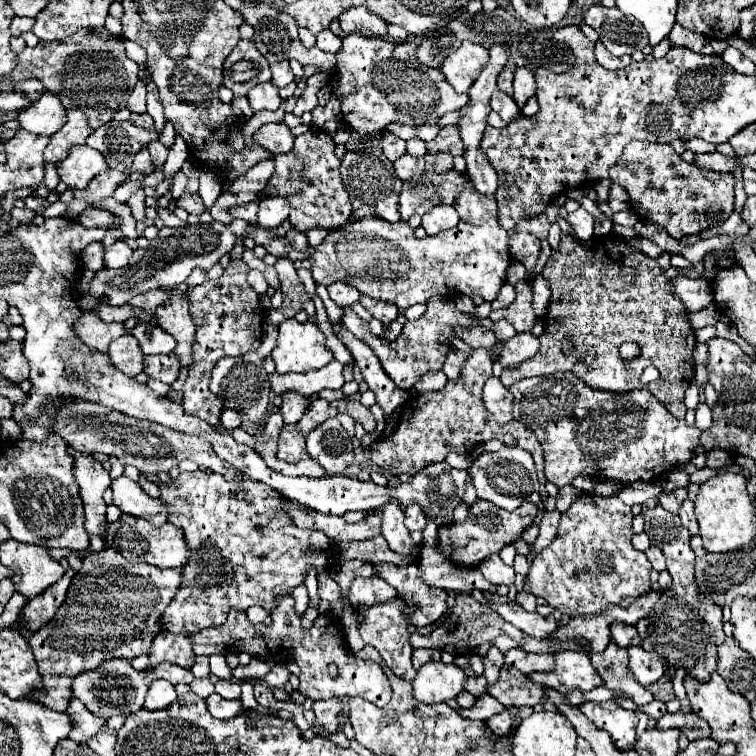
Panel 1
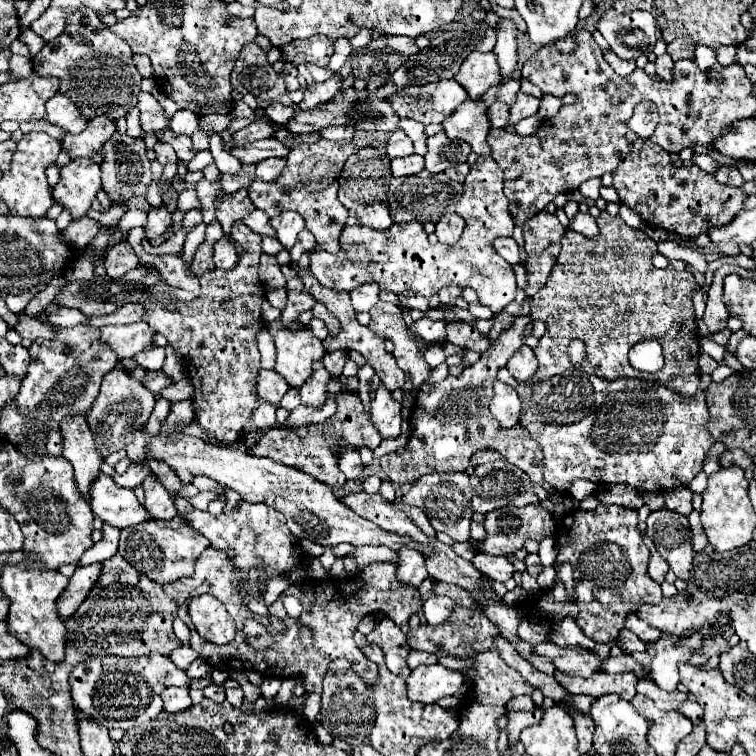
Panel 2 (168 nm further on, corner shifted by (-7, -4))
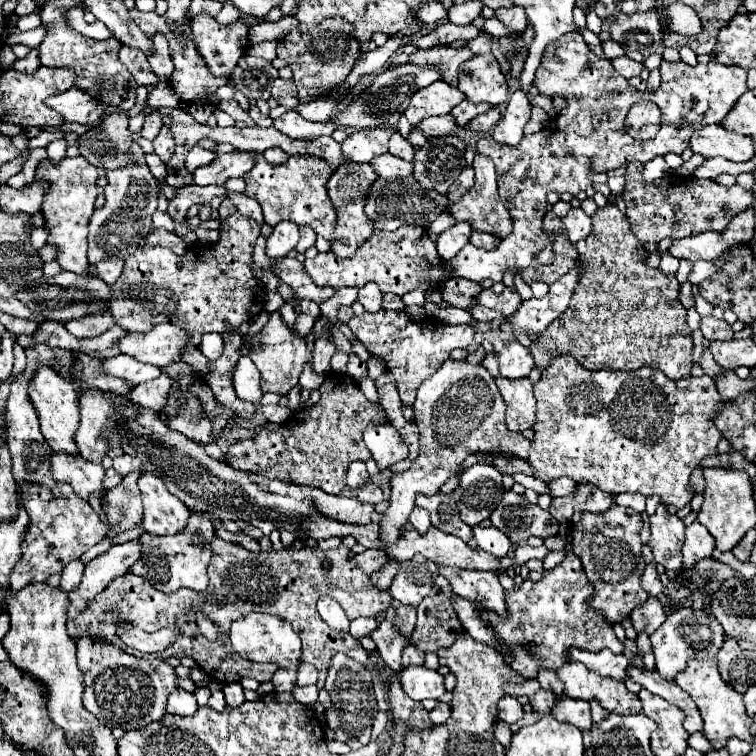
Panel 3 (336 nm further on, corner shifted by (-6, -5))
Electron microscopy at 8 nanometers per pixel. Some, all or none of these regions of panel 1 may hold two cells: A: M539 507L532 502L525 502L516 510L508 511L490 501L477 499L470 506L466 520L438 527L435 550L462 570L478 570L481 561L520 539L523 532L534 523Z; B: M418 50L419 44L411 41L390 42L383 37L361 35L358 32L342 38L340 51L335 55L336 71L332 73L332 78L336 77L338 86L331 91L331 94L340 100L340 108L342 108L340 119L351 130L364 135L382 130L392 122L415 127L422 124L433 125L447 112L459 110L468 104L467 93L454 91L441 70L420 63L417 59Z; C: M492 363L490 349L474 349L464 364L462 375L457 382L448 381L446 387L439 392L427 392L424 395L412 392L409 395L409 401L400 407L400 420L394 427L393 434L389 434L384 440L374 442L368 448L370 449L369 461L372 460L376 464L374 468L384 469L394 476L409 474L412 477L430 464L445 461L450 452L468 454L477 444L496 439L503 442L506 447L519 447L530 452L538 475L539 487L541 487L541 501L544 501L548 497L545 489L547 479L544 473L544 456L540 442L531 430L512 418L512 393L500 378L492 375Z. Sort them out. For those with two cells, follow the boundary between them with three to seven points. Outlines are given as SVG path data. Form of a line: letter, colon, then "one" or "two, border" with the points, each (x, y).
A: one
B: one
C: two, border (492, 376), (483, 384), (483, 404), (498, 423), (507, 423), (512, 418)

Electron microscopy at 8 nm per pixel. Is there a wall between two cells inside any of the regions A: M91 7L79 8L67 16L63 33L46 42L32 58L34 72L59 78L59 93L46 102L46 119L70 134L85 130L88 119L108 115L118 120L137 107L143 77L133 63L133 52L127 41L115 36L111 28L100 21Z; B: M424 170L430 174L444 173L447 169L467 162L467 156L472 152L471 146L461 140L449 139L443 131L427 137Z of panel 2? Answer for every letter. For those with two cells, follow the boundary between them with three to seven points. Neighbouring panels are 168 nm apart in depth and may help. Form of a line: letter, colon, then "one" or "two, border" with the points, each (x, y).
A: two, border (59, 93), (66, 95), (88, 118)
B: one

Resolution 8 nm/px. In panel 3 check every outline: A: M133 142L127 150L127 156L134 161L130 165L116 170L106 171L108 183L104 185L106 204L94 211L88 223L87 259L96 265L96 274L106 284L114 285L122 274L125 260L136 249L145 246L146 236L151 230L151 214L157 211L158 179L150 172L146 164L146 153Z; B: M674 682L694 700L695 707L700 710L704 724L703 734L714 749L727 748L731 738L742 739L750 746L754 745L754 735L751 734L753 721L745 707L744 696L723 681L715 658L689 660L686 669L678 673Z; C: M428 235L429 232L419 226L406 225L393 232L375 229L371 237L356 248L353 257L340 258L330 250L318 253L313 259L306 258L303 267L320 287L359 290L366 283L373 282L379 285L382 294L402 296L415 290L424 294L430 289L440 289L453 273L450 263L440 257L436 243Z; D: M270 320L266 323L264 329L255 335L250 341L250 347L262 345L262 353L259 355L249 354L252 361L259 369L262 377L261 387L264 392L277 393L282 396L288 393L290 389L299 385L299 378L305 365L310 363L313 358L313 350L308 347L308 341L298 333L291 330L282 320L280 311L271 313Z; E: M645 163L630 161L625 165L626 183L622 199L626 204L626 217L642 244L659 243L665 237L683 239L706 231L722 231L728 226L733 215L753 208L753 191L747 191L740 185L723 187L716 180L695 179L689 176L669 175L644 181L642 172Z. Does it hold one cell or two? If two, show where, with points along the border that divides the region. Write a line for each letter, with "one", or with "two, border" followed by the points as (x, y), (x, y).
A: two, border (124, 260), (121, 257), (107, 257), (95, 264)
B: one
C: one
D: one
E: one

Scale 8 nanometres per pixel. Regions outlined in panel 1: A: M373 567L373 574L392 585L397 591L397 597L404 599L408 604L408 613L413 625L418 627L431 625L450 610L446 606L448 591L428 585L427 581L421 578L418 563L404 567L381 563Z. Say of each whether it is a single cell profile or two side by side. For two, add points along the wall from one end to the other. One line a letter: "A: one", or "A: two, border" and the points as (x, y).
A: one

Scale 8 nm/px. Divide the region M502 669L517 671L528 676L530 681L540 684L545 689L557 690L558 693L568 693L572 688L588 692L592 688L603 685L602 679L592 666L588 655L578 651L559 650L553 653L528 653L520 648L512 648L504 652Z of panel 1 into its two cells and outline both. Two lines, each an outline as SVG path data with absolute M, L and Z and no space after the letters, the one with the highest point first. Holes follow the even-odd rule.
M512 648L504 652L502 669L532 675L535 672L548 672L554 669L555 661L552 653L528 653L520 648Z
M553 651L555 667L548 672L535 672L528 675L530 681L545 689L568 693L572 688L588 692L603 685L602 679L592 666L588 655L578 651Z

